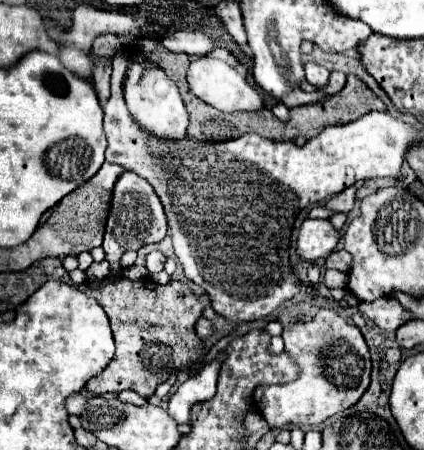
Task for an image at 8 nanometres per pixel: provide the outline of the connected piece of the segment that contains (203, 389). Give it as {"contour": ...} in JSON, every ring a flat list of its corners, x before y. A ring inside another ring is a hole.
{"contour":[[220,351,214,361,206,363,194,377,184,381,178,391,170,397,170,407,168,413,178,421,186,423,190,419,190,409,196,405,200,399,208,401,216,393,216,381,218,381,218,371,222,367,224,351]]}

